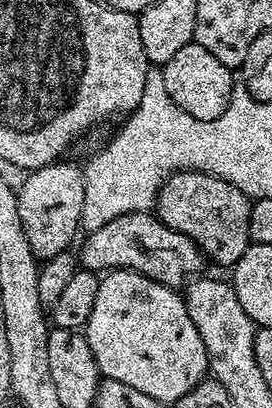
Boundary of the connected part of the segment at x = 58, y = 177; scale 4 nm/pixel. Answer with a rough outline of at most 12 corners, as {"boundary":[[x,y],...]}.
{"boundary":[[82,168],[30,170],[19,222],[33,255],[64,252],[80,232]]}

